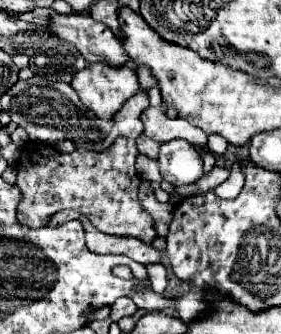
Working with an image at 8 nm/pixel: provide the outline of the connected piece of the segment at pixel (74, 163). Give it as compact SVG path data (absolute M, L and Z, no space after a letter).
M119 137L115 143L105 151L87 151L77 147L73 153L59 153L51 145L45 143L27 143L21 147L19 161L17 161L17 185L23 189L21 205L17 207L17 219L21 225L27 225L31 229L47 227L51 217L63 209L73 209L85 217L103 233L117 235L117 237L137 237L143 243L151 243L155 235L155 223L153 217L141 207L137 199L137 187L141 183L137 171L135 171L135 159L139 155L135 147L135 139Z

